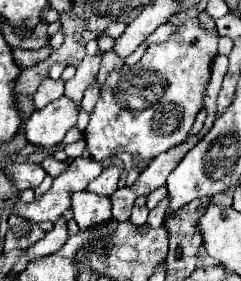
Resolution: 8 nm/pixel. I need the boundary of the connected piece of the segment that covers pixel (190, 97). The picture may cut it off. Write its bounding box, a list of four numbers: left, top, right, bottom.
[84,18,218,162]

